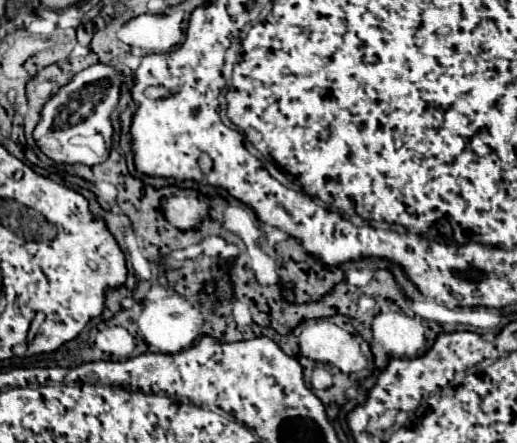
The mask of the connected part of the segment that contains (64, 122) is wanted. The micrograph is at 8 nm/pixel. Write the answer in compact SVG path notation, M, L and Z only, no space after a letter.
M95 63L63 85L43 107L41 121L35 127L35 141L41 151L59 163L97 165L109 157L113 145L111 111L119 103L123 87L123 73L113 65Z

